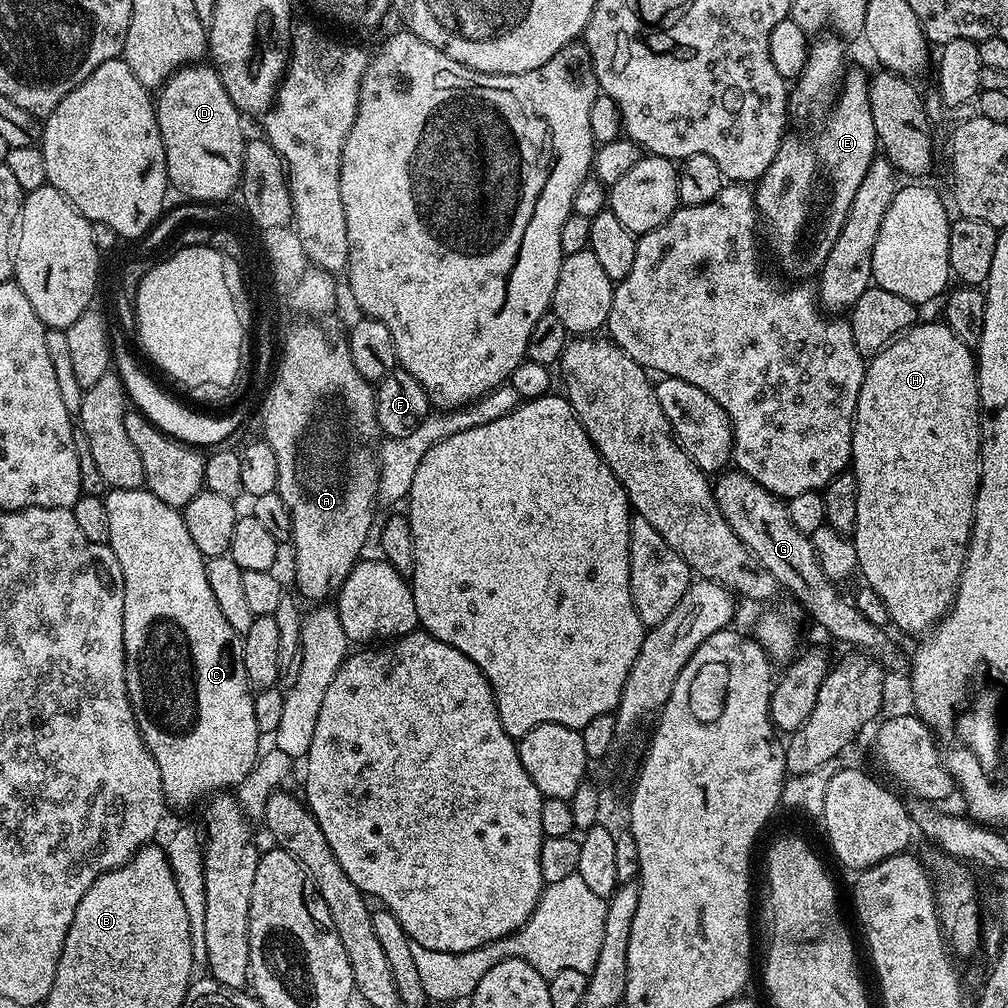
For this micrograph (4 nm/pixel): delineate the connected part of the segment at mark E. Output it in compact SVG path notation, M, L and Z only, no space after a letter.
M845 71L842 77L842 83L836 93L834 103L831 105L830 111L823 117L820 132L816 132L813 136L808 136L803 140L800 136L785 135L783 141L778 146L778 152L774 154L774 162L770 162L770 166L766 170L766 174L762 174L758 183L754 188L756 198L756 211L759 219L768 227L768 240L772 243L772 248L776 251L776 256L780 259L780 264L784 267L784 272L788 278L808 278L804 276L815 277L819 273L820 267L826 262L826 254L830 254L830 250L834 247L834 241L838 239L838 234L842 234L842 222L846 222L846 214L850 214L850 202L854 202L854 194L858 194L858 186L862 186L862 178L866 176L866 170L872 165L872 161L878 156L878 141L876 139L876 131L874 130L874 118L870 118L870 98L868 97L868 81L869 73Z

